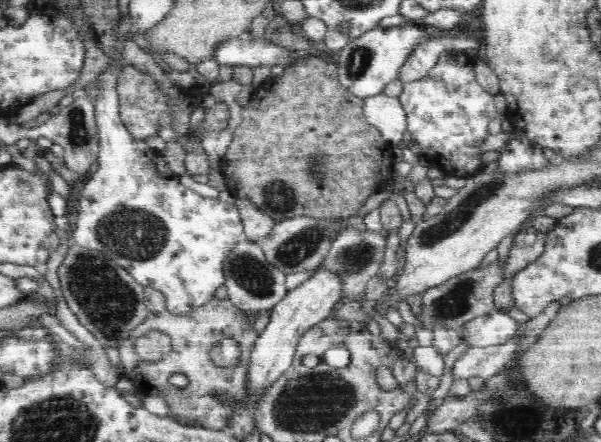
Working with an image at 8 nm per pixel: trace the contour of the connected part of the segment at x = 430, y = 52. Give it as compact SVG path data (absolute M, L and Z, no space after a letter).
M463 34L462 36L438 36L431 35L420 46L414 48L414 52L406 58L406 62L399 70L400 82L404 85L414 82L430 74L432 66L436 66L438 58L444 52L468 51L478 49L480 41L475 35Z

